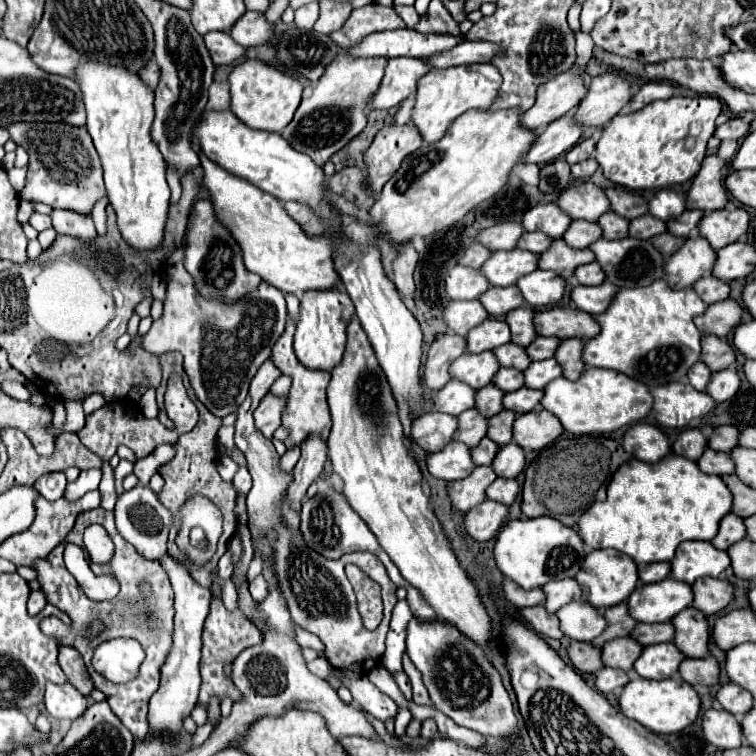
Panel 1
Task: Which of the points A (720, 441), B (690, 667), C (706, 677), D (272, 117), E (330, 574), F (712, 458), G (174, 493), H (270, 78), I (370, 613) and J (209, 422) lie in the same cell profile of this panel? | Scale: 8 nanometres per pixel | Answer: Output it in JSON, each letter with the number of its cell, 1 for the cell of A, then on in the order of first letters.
{"A":1,"B":2,"C":2,"D":3,"E":4,"F":5,"G":6,"H":3,"I":7,"J":6}

